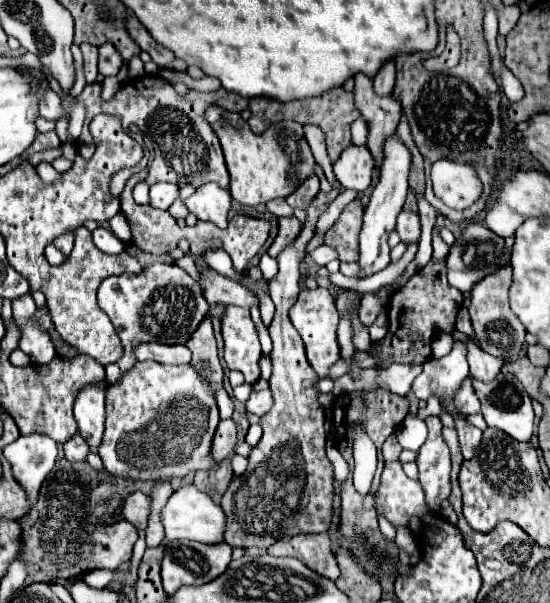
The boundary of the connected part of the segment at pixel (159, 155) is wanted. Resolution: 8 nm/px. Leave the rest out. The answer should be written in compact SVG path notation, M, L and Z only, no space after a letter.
M160 76L132 78L132 80L124 82L122 88L110 100L102 100L100 90L102 90L102 86L98 82L86 84L84 92L76 98L86 108L84 128L82 128L80 138L76 140L76 148L82 158L86 158L86 154L90 154L86 150L94 148L94 140L88 132L90 120L94 118L94 114L106 112L106 114L120 116L124 128L128 124L138 124L140 132L144 134L144 140L152 144L154 160L152 160L152 164L148 168L148 176L146 176L146 182L150 186L156 182L172 182L178 186L192 184L198 188L202 184L216 182L220 188L228 188L228 170L224 164L222 148L220 148L220 142L218 142L214 130L206 122L204 112L212 104L218 104L218 106L236 104L236 106L244 106L244 110L246 110L248 108L246 98L236 96L224 88L220 88L218 92L210 92L210 94L190 90L186 96L180 96L174 90L174 86L164 82Z

